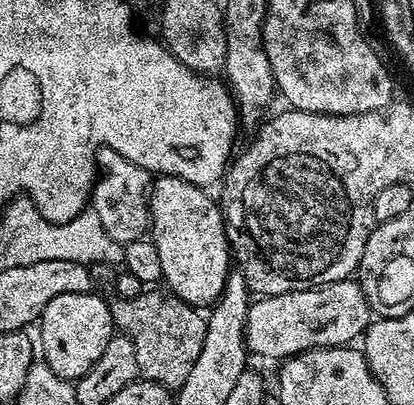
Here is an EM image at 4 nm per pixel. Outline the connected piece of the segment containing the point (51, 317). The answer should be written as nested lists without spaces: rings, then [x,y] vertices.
[[[93,292],[90,294],[63,294],[62,296],[54,296],[54,300],[50,300],[50,304],[46,304],[46,308],[39,316],[39,353],[40,350],[44,353],[41,354],[42,360],[60,378],[75,380],[80,378],[86,372],[90,372],[94,360],[98,360],[98,356],[102,356],[102,352],[106,349],[106,344],[112,339],[114,333],[112,312],[109,303],[107,301],[103,302],[103,300],[99,298],[98,294],[99,293]]]

